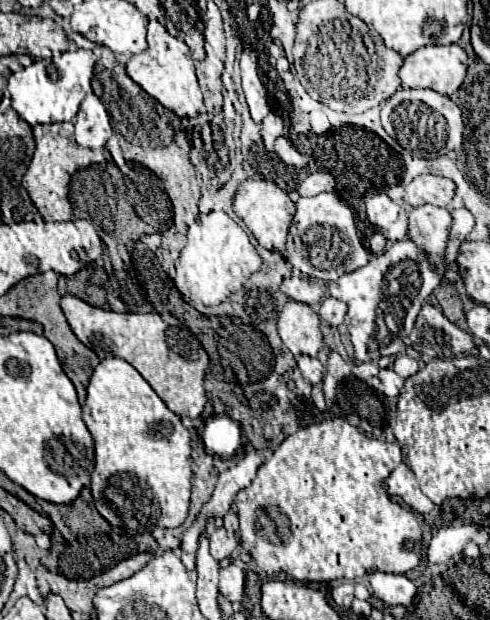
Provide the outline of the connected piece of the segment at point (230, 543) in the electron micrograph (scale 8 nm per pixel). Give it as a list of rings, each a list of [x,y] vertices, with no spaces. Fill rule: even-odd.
[[[218,528],[210,534],[210,554],[216,560],[228,558],[238,548],[238,538],[230,536],[224,528]]]

